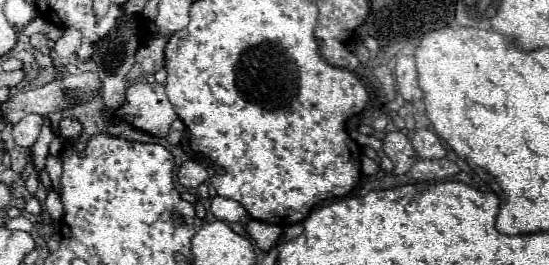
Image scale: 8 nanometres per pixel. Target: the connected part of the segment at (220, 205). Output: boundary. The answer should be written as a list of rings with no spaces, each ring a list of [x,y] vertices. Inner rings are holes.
[[[216,196],[212,200],[210,210],[218,220],[224,220],[224,222],[240,222],[240,224],[250,224],[252,222],[252,218],[244,210],[244,206],[236,200],[230,200],[230,198]]]

